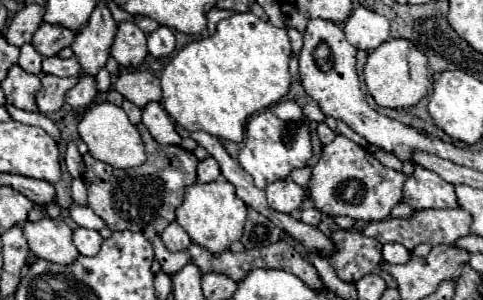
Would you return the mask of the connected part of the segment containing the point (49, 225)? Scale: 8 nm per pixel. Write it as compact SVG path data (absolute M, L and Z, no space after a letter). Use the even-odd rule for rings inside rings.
M44 217L36 223L26 223L22 227L30 251L38 259L46 259L58 265L70 265L80 257L76 245L72 243L72 229L60 221Z

